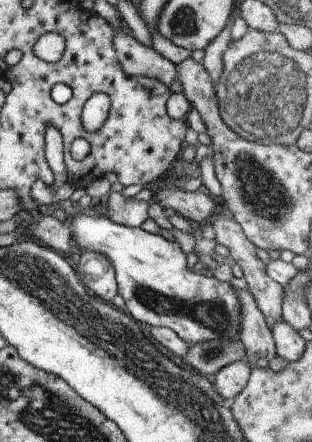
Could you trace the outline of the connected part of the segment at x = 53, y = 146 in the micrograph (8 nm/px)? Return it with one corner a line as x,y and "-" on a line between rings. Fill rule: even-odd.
47,124
43,135
44,163
51,169
54,180
49,185
51,191
57,191
67,180
62,153
62,137
57,128

